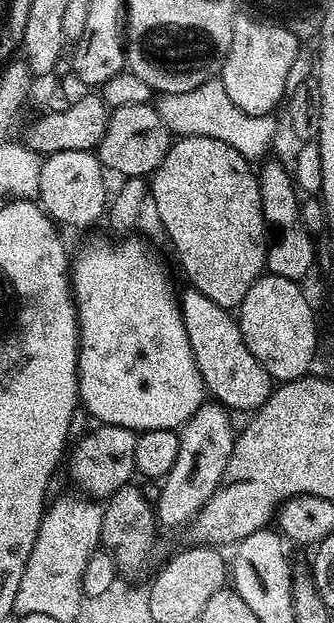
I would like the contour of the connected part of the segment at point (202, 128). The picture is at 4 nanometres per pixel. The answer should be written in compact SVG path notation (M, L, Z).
M220 80L199 84L199 88L191 88L191 92L162 94L155 105L170 135L211 136L215 140L223 140L223 144L231 144L235 152L250 160L264 159L277 134L276 117L260 114L256 118L243 112L243 108L235 108L235 104L231 104L231 96L227 96L227 88L223 88Z

